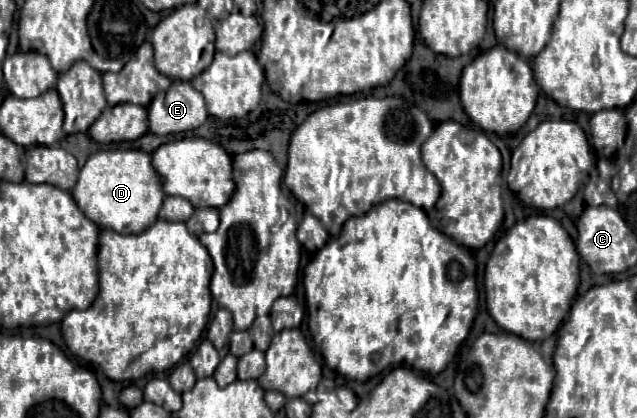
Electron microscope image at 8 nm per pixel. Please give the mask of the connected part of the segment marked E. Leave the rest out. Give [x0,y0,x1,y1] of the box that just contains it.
[148,81,208,135]

